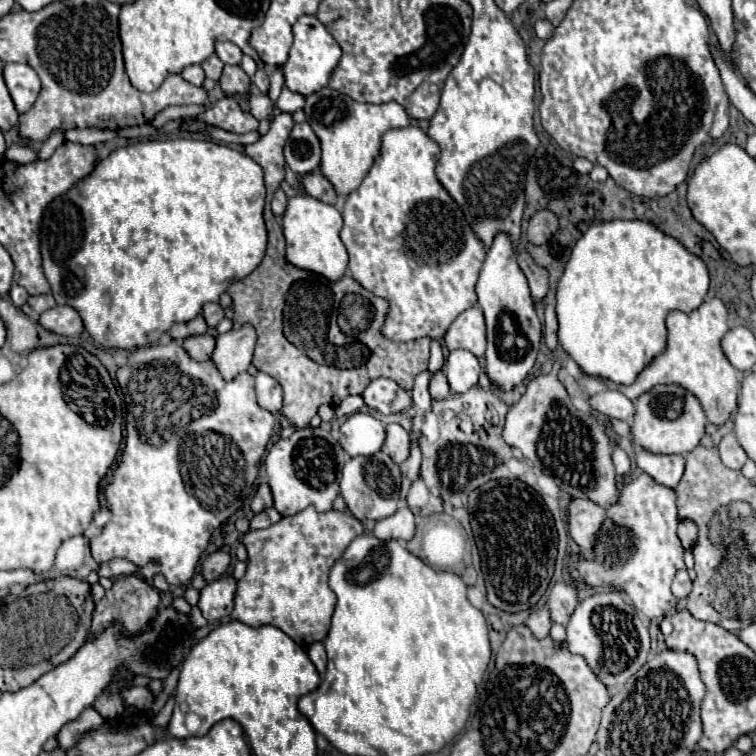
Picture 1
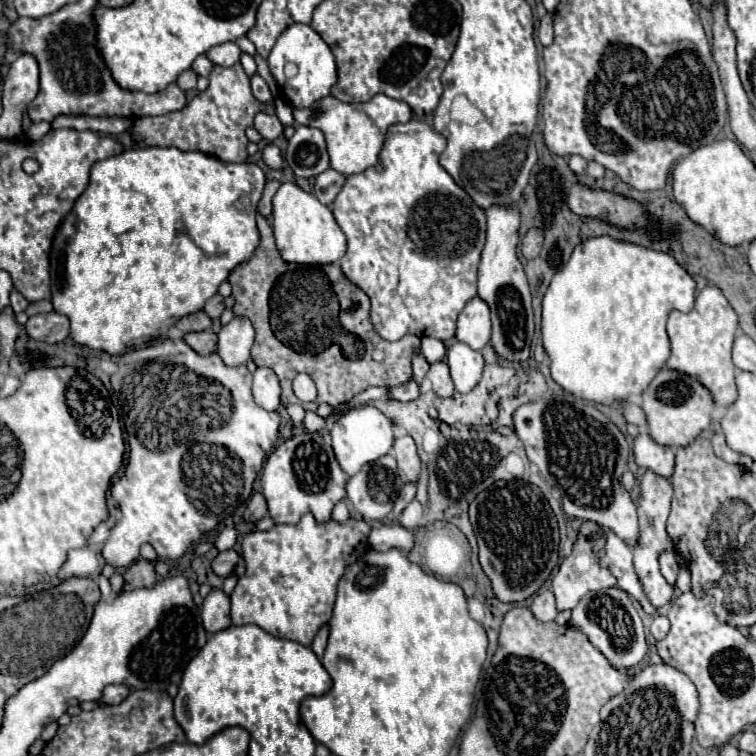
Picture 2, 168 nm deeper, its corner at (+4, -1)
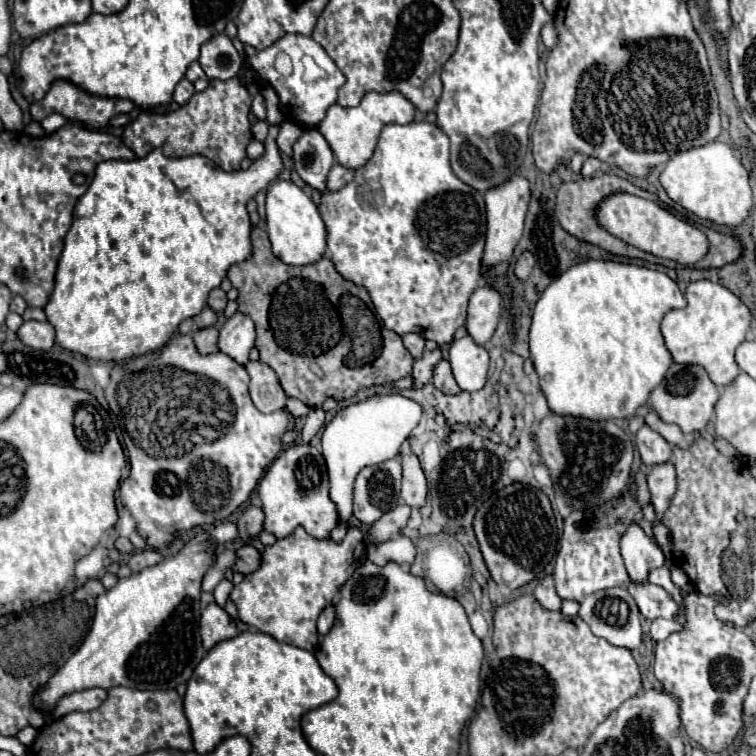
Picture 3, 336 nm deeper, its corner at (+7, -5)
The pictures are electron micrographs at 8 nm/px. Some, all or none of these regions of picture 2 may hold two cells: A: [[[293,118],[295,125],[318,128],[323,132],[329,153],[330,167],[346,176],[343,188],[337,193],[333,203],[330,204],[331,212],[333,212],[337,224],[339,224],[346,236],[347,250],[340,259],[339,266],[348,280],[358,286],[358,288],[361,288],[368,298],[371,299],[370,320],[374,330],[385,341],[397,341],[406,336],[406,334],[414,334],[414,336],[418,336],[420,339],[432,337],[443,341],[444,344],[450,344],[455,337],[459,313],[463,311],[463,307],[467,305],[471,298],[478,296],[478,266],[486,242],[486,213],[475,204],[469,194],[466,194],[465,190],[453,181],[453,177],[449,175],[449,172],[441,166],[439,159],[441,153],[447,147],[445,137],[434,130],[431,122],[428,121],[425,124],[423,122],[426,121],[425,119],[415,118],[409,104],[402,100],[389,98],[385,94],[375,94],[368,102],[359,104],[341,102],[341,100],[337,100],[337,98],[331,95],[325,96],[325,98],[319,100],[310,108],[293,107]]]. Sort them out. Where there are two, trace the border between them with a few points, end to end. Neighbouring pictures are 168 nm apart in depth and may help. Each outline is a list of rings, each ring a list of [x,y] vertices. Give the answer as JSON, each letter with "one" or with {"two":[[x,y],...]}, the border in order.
{"A":{"two":[[414,118],[393,123],[386,130],[377,161],[362,171],[346,177]]}}

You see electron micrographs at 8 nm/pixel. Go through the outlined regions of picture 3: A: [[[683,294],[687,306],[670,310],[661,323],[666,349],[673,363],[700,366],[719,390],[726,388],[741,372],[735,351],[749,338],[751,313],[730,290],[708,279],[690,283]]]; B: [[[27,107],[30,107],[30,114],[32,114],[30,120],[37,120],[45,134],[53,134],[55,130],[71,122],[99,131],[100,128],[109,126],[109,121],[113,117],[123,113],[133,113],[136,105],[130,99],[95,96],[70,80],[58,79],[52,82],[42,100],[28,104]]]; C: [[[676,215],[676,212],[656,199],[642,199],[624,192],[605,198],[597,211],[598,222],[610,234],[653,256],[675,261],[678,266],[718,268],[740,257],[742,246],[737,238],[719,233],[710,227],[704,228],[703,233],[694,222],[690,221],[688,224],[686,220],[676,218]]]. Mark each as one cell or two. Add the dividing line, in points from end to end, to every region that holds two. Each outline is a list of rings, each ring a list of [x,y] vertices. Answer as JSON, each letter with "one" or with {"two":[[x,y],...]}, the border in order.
{"A":"one","B":{"two":[[72,121],[61,113],[54,112],[44,117],[40,122]]},"C":{"two":[[704,233],[706,250],[693,266]]}}

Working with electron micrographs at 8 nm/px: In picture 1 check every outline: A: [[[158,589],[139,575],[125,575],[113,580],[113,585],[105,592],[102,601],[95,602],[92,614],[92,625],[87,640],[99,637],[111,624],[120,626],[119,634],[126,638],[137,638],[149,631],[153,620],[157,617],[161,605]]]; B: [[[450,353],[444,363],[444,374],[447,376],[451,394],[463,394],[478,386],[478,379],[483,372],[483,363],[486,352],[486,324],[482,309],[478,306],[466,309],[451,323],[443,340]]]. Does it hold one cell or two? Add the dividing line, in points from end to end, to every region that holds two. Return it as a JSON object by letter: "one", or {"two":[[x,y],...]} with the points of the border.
{"A":"one","B":{"two":[[450,351],[463,348],[481,359]]}}

